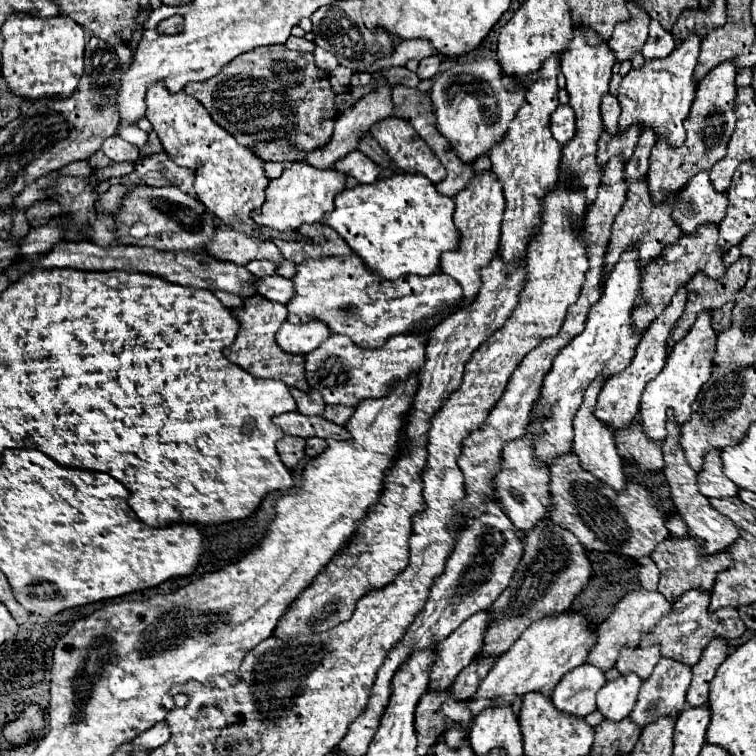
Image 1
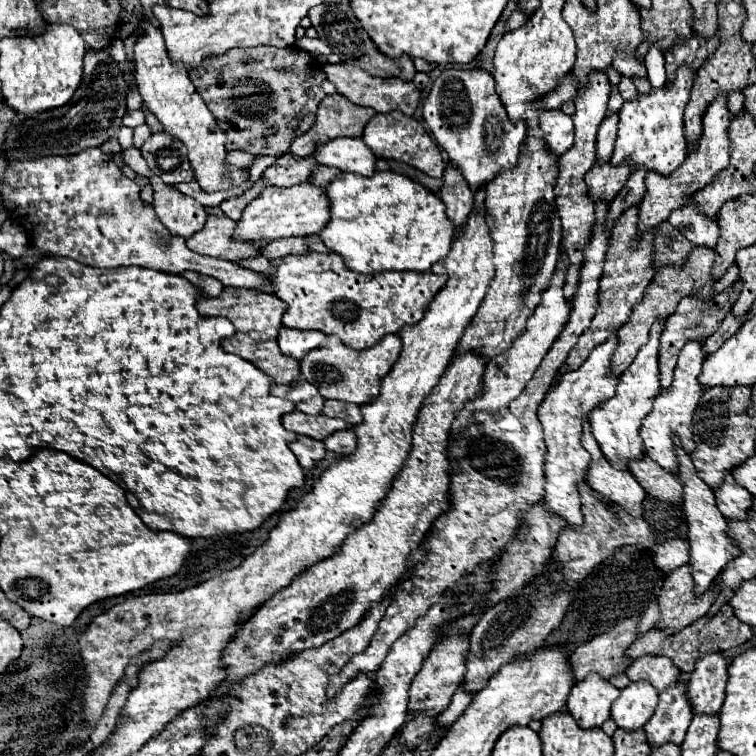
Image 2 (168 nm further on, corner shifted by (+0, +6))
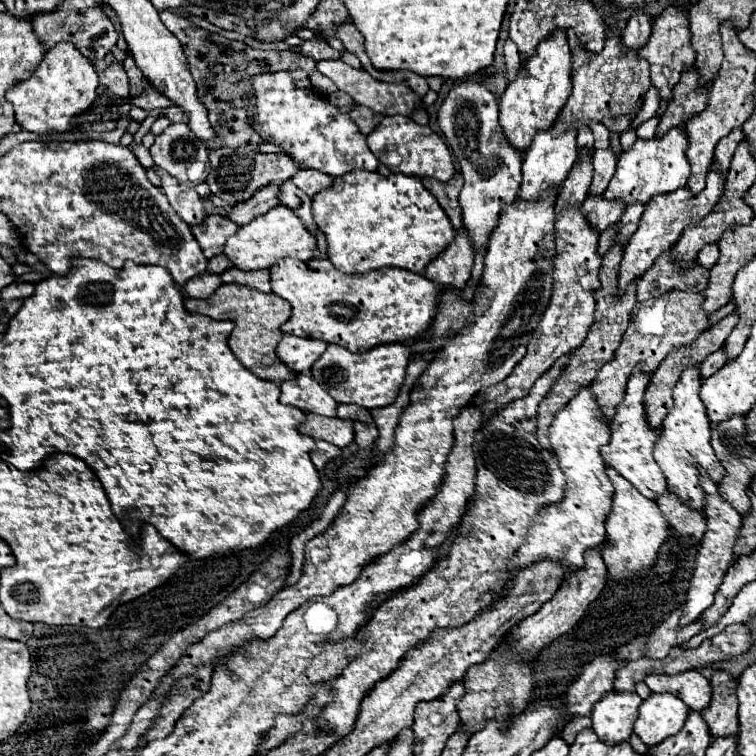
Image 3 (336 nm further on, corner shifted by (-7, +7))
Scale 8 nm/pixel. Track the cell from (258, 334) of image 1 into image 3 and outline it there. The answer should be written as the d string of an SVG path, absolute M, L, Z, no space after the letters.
M220 285L208 299L186 299L186 309L190 313L202 313L212 319L226 319L232 317L236 327L230 335L230 349L236 355L236 359L254 375L262 379L272 379L276 383L282 383L286 379L296 377L296 373L276 357L276 345L282 339L282 323L290 317L290 303L276 293L260 293L256 289L244 287L244 285Z

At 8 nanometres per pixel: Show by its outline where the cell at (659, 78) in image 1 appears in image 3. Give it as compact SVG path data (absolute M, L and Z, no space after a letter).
M686 123L672 127L662 137L652 139L636 139L634 145L620 153L616 163L616 173L604 191L606 199L622 199L626 205L632 201L646 203L650 197L658 193L668 193L684 187L690 177L690 163L686 157L688 151L688 135L686 135Z

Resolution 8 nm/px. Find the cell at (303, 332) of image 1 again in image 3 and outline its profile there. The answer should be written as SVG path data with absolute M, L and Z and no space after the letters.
M284 335L282 341L278 343L278 357L282 363L286 363L292 371L302 373L314 365L314 361L324 353L328 343L312 337L294 337L294 335Z

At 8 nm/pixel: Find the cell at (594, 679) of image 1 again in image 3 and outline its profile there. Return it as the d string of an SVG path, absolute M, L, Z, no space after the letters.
M608 691L592 707L592 729L600 741L616 745L626 741L632 733L632 721L636 719L636 709L640 697L634 691Z

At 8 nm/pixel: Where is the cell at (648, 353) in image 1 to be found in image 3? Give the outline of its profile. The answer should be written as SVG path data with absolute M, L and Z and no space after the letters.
M636 367L628 381L626 395L618 403L616 413L610 421L610 443L602 449L602 457L606 465L614 467L620 475L624 475L642 495L646 495L648 499L656 499L656 495L664 493L668 487L666 487L666 477L662 469L656 465L652 457L652 445L660 435L660 431L648 423L646 411L644 411L644 393L646 393L648 381L650 381L650 375L646 375Z

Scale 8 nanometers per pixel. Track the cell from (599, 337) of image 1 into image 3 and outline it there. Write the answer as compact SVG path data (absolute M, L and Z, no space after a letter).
M590 385L578 389L576 397L568 401L564 409L560 409L550 425L548 439L552 451L558 457L560 471L566 475L566 491L564 499L558 505L542 509L540 521L532 525L528 531L526 543L518 549L516 571L532 565L540 557L550 557L554 561L562 561L566 569L576 569L584 565L584 551L600 545L606 539L606 513L612 503L612 483L606 475L606 465L600 455L600 447L608 443L608 421L602 415L602 409L592 395Z

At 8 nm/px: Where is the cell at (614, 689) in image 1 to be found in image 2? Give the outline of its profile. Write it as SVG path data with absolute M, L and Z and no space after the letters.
M631 682L611 706L611 718L623 730L641 730L657 708L657 694L649 682Z

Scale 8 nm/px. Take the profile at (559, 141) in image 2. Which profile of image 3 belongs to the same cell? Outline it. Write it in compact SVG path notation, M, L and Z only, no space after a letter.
M554 127L550 129L540 129L534 135L532 145L526 151L524 157L524 165L522 165L522 185L520 185L520 199L536 199L544 189L548 187L560 187L560 183L564 181L564 177L568 175L568 171L572 169L572 165L576 163L578 157L578 147L576 147L576 131L564 129L562 133L556 133Z

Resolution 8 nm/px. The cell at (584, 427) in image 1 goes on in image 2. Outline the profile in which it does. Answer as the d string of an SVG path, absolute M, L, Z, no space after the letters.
M589 422L583 424L583 438L581 438L585 450L593 456L593 462L589 466L589 486L603 498L617 506L621 506L631 516L643 514L643 500L645 490L639 486L639 482L633 478L631 472L619 472L615 470L609 460L601 454L597 440L591 434Z

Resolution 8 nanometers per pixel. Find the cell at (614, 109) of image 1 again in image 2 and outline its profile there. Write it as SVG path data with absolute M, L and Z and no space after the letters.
M617 114L607 116L597 132L597 162L595 164L605 164L611 154L613 154L613 142L617 136Z

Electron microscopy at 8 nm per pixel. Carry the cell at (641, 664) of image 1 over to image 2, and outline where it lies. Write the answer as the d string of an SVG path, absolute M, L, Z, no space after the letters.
M641 656L625 670L625 674L633 682L637 682L637 680L649 682L661 692L661 690L665 690L669 686L675 686L679 682L681 670L669 658L663 658L663 656Z

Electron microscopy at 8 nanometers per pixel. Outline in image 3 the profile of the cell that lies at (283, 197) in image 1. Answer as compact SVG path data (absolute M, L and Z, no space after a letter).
M276 205L268 213L254 217L248 225L242 225L240 231L226 241L224 255L230 257L234 267L244 271L254 271L254 269L268 269L278 259L286 257L308 261L314 257L312 255L314 249L316 249L316 237L304 227L302 219L290 207Z

